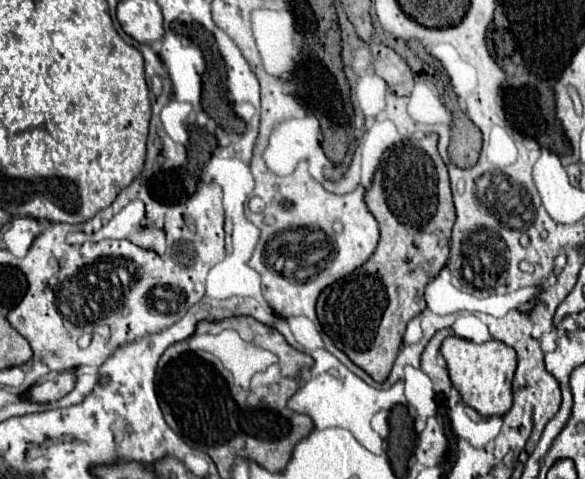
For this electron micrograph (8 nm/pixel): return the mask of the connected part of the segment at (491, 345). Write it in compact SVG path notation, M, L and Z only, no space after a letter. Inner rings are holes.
M447 337L441 345L441 353L447 361L447 369L453 381L453 387L461 393L465 405L473 407L483 417L505 415L513 405L513 377L517 371L517 355L513 347L507 347L503 341L473 343L461 337Z

